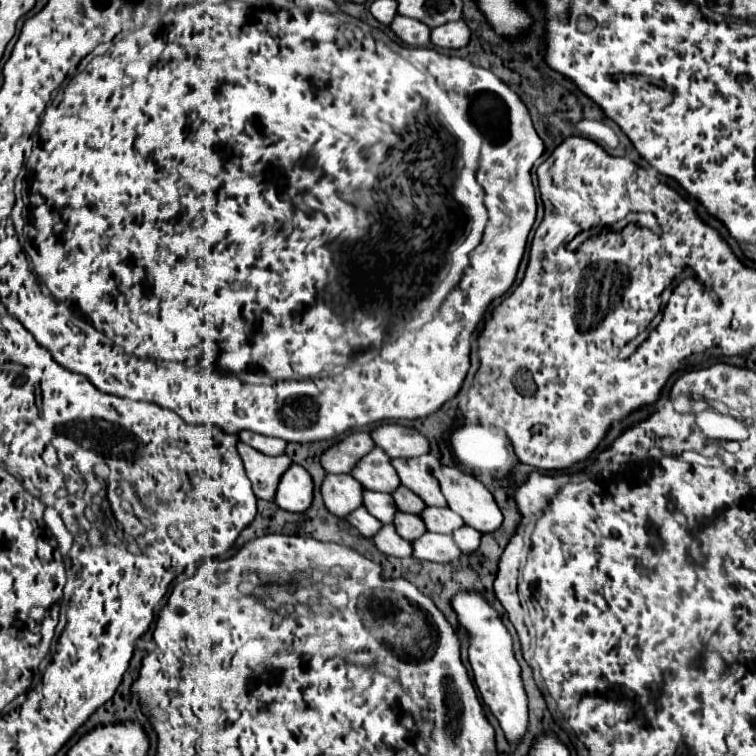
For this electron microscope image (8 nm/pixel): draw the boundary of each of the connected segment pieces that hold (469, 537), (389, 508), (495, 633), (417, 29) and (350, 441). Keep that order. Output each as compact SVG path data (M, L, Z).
M461 526L459 530L453 532L453 540L455 540L455 544L459 546L459 550L461 550L463 554L471 554L471 552L479 546L481 532L473 530L471 526Z
M363 490L363 506L367 508L371 516L375 516L383 524L393 522L393 516L397 512L391 494L379 494L379 492L369 492L369 490Z
M459 592L453 598L453 610L457 612L459 626L469 634L469 664L473 668L473 678L481 698L499 720L507 742L511 746L519 746L529 726L529 702L521 680L521 668L513 656L511 634L501 622L499 612L477 592Z
M397 16L389 26L397 38L401 38L409 46L429 46L429 28L419 20L411 20L405 16Z
M353 432L321 454L321 466L331 474L345 474L375 448L367 432Z

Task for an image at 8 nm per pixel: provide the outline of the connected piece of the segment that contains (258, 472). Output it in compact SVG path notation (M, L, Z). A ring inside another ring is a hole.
M237 442L237 452L243 460L247 478L251 480L253 492L261 500L273 500L275 498L275 488L283 472L291 466L291 458L285 454L281 456L265 456L255 452L251 446Z

